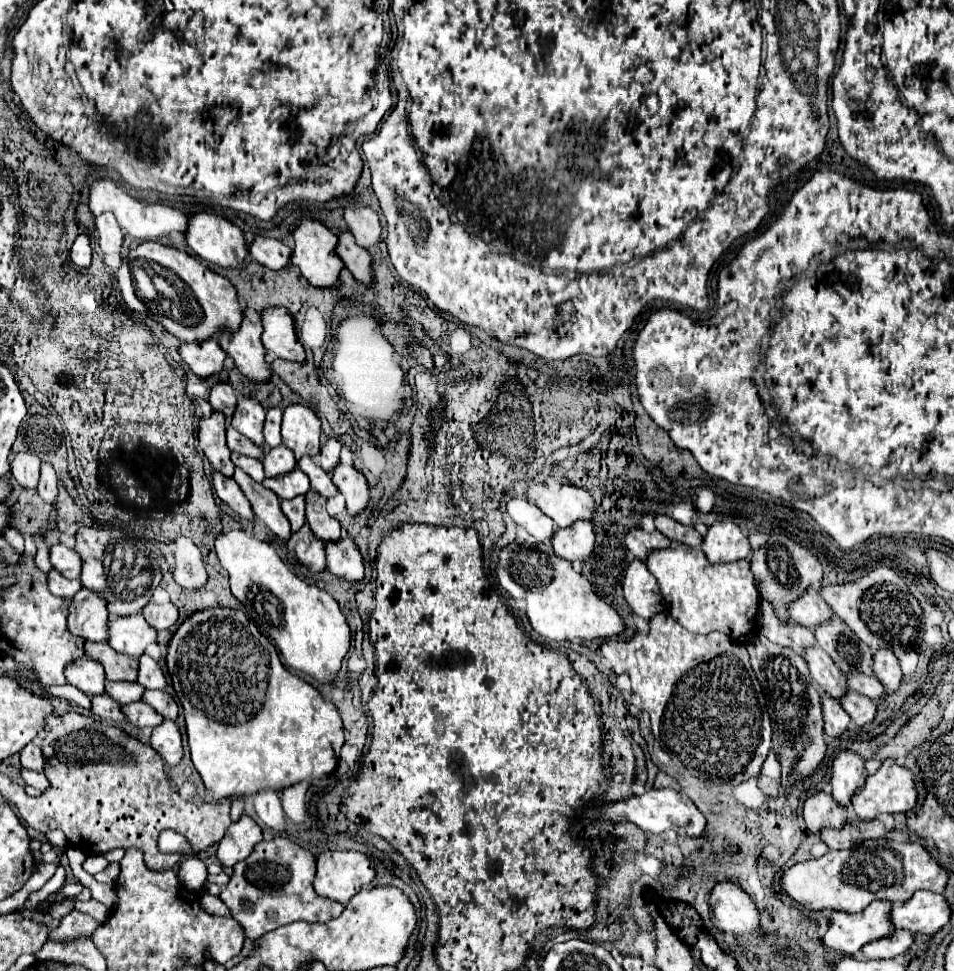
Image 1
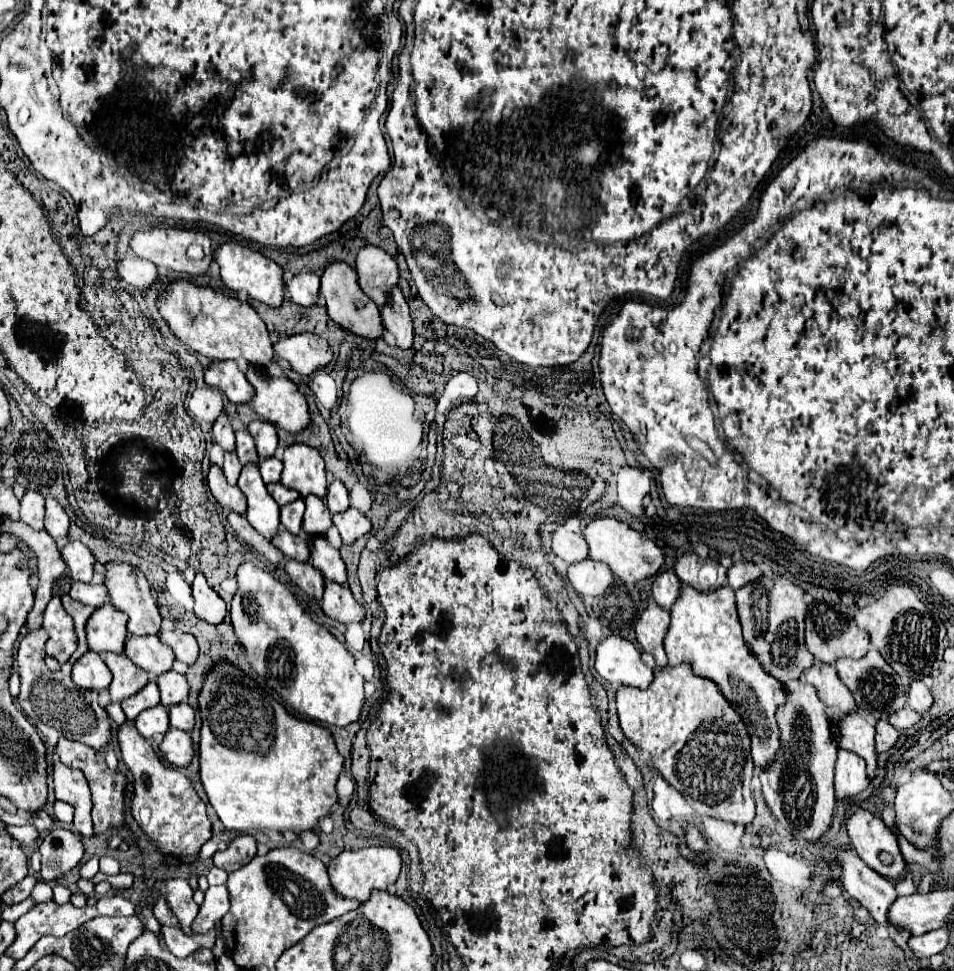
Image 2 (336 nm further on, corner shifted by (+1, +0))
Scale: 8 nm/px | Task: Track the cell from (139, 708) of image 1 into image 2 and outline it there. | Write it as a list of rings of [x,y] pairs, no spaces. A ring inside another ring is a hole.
[[[158,704],[156,708],[148,708],[136,718],[134,724],[136,724],[136,730],[140,732],[140,736],[146,740],[150,740],[154,734],[166,734],[170,728],[168,708],[162,704]]]

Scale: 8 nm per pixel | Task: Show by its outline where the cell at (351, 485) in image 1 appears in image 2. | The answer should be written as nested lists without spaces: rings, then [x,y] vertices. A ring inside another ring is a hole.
[[[348,508],[342,514],[334,514],[332,524],[338,528],[344,544],[354,544],[360,536],[364,536],[372,530],[370,520],[354,508]]]

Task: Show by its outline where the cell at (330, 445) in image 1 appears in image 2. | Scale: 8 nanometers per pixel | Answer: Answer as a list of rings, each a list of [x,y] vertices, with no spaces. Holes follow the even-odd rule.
[[[334,480],[328,486],[328,494],[326,494],[326,506],[330,510],[330,514],[338,514],[338,512],[346,512],[350,506],[348,500],[348,490],[344,488],[344,484],[340,480]]]

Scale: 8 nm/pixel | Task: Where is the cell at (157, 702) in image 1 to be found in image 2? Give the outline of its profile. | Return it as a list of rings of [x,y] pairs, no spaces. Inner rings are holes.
[[[180,702],[176,706],[170,706],[168,714],[170,714],[170,726],[172,728],[180,728],[180,730],[188,730],[188,732],[194,728],[196,714],[188,702]]]

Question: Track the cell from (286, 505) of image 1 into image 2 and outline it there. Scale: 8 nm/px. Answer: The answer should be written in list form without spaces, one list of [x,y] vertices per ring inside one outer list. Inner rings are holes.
[[[298,498],[288,506],[282,506],[280,510],[280,522],[282,528],[292,532],[292,534],[300,534],[302,528],[302,516],[304,516],[304,500]]]

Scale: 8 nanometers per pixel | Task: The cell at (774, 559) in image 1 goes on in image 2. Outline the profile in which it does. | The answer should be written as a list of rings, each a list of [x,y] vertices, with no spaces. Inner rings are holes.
[[[762,576],[760,580],[754,580],[736,592],[736,606],[748,650],[778,682],[786,684],[788,680],[796,680],[814,664],[812,654],[804,646],[806,602],[800,586],[794,586],[784,578],[770,580]]]

